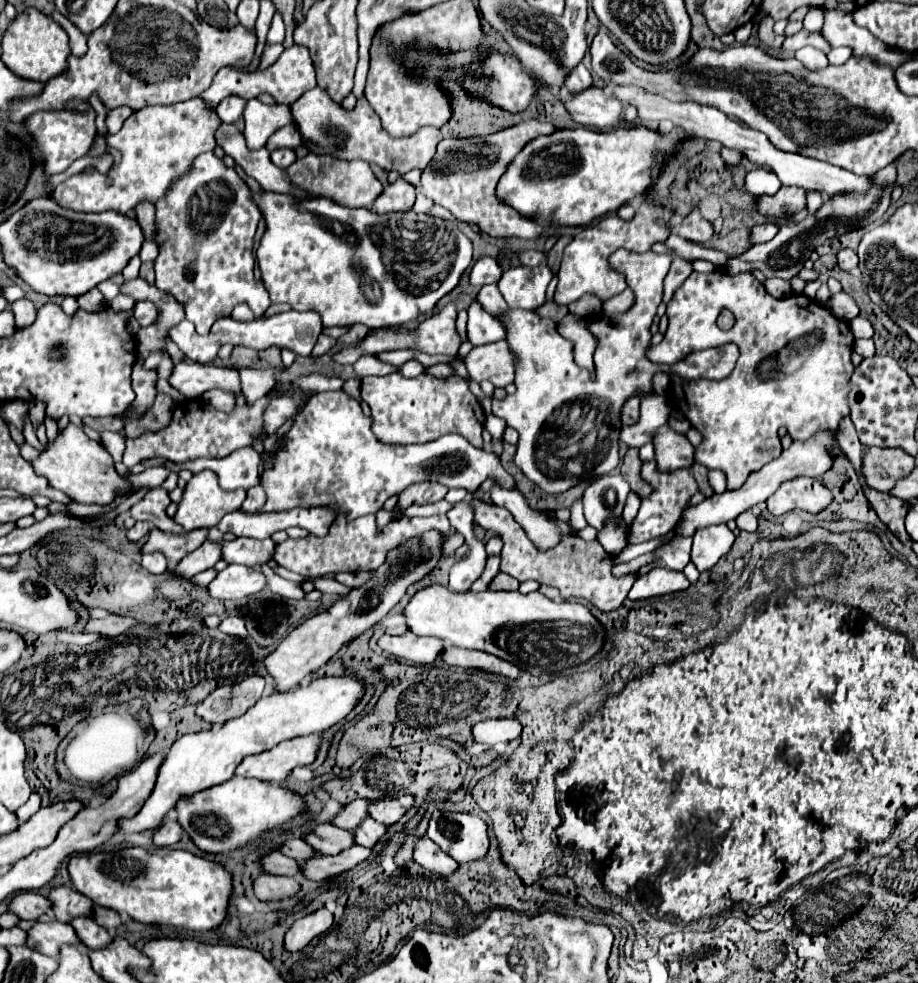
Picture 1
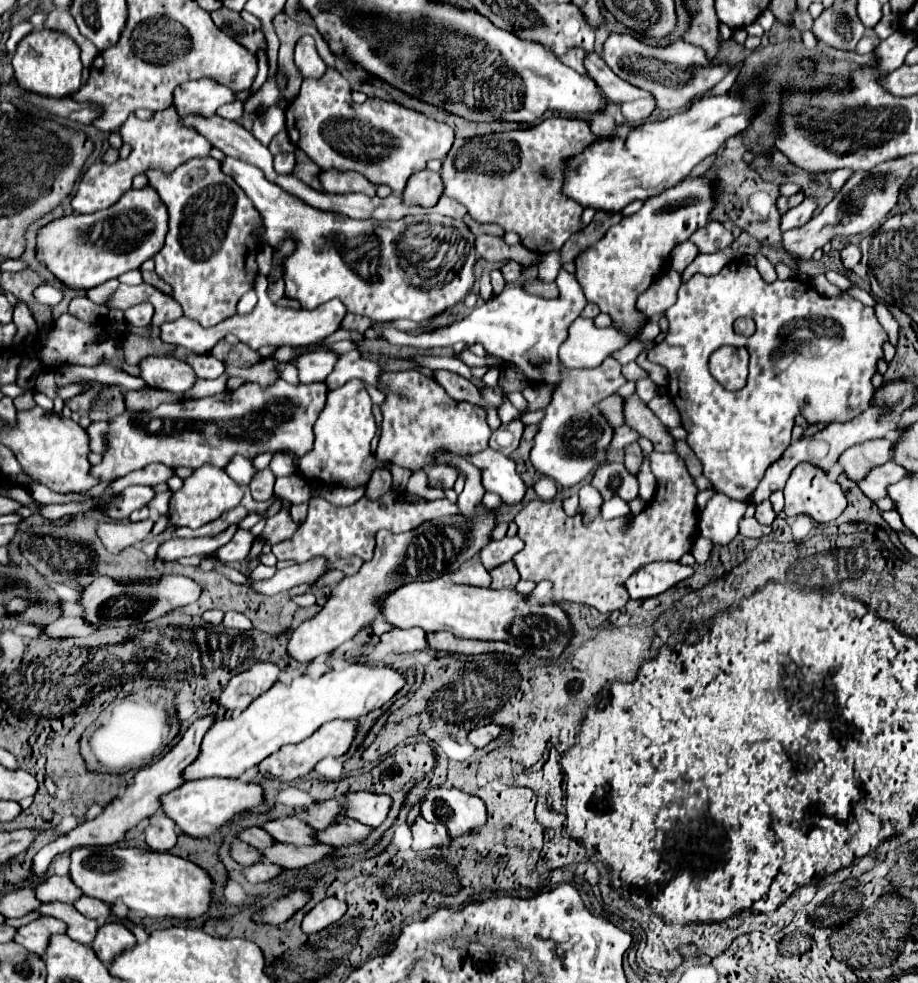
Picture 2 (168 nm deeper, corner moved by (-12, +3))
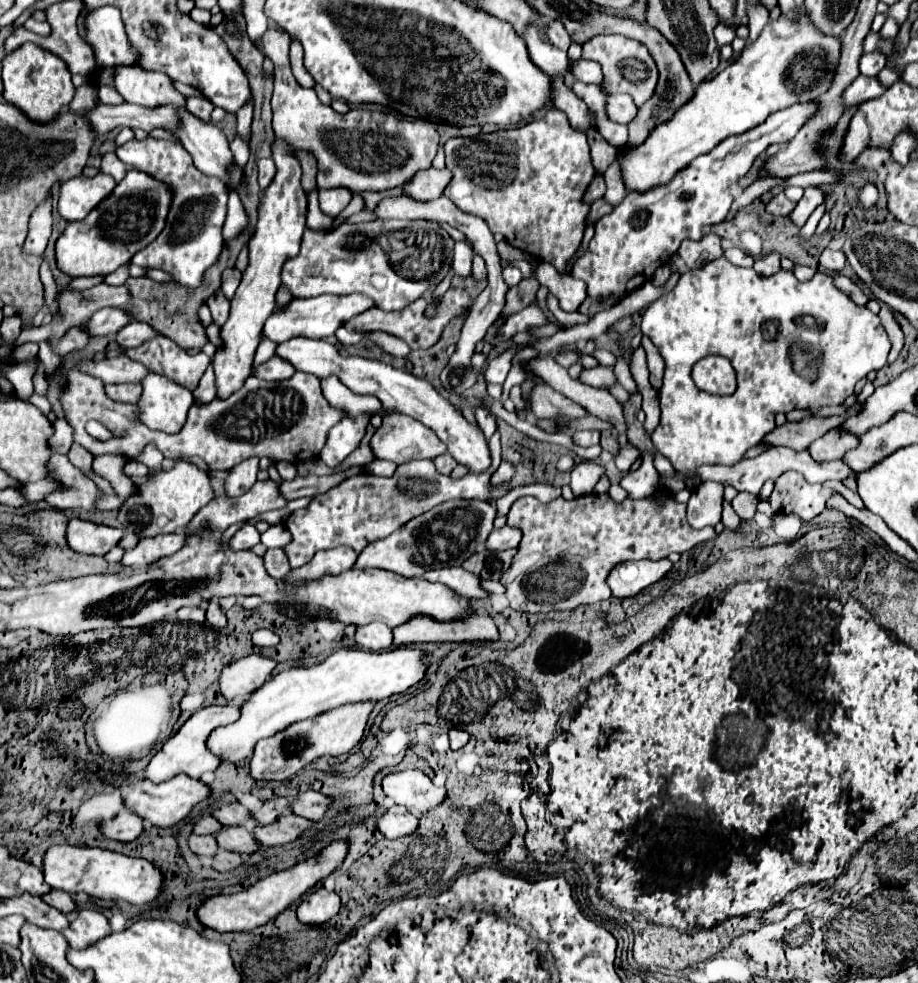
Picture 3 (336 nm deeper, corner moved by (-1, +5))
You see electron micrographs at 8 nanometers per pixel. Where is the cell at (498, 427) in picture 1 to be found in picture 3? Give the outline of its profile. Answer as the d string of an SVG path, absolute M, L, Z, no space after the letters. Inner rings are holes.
M514 345L507 353L495 357L489 361L489 367L485 371L485 381L489 383L497 383L497 385L503 385L509 369L511 369L511 360L515 354L515 351L522 348L527 348L528 345Z

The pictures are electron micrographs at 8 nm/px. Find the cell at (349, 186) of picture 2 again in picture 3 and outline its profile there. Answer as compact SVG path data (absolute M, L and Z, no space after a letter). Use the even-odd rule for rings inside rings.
M349 189L319 191L319 209L329 217L337 217L339 211L343 211L349 205L349 201L351 201Z

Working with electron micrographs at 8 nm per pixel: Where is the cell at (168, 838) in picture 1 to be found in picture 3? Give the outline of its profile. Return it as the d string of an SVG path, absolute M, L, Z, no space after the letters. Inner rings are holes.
M121 809L111 821L103 821L99 825L99 831L107 837L107 839L115 839L115 841L133 841L141 835L143 831L143 819L139 815L133 815L127 809Z

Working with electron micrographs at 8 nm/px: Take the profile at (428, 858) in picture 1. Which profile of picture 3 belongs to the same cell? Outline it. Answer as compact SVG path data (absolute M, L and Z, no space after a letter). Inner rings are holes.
M393 805L377 819L377 829L387 839L397 839L403 835L411 835L417 829L417 821L419 819L415 815L411 815L405 807Z

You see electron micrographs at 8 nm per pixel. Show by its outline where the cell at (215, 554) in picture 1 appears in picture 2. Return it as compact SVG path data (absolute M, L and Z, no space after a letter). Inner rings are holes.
M238 529L236 535L232 537L232 541L222 545L218 551L214 551L214 555L216 555L216 559L220 559L224 563L244 561L248 551L250 551L250 547L252 547L252 541L254 541L254 535L250 531Z

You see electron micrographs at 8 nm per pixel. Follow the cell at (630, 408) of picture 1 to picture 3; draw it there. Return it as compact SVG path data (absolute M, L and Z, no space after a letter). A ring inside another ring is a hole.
M537 381L533 391L529 393L529 403L533 407L533 413L539 417L539 419L545 419L545 417L557 417L557 415L565 415L569 419L579 419L579 417L585 417L585 409L579 407L577 403L573 403L571 399L559 395L557 391L553 391L549 385Z

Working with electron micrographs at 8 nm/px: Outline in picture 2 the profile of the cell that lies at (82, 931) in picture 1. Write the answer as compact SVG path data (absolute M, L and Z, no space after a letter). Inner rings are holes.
M42 903L42 907L38 909L42 915L52 915L60 921L64 921L68 925L66 935L70 935L72 939L76 939L78 943L90 945L92 937L96 937L96 929L100 927L96 921L86 919L80 911L76 911L72 905L68 903Z

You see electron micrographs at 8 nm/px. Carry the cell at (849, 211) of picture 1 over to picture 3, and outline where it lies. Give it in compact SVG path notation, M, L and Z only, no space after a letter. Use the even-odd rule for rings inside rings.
M869 183L869 185L865 185L863 191L859 193L859 203L861 203L865 209L869 209L869 207L873 207L873 205L877 203L877 197L879 197L879 193L877 193L875 185Z

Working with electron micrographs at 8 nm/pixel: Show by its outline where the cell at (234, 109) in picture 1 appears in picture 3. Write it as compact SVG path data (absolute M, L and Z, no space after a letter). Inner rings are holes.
M187 97L185 109L187 109L189 113L197 115L199 119L209 121L209 115L211 115L211 111L213 111L213 105L211 105L205 97Z

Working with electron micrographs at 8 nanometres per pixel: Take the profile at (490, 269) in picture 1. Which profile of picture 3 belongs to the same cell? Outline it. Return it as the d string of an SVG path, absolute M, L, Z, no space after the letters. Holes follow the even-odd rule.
M507 265L507 267L503 269L503 277L505 277L505 283L507 283L509 287L515 287L515 285L519 285L519 281L523 279L521 271L519 271L517 267L513 267L513 265Z

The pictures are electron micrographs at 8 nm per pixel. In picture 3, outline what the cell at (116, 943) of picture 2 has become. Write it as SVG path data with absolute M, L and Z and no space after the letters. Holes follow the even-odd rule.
M79 909L75 919L69 923L69 927L63 931L63 937L67 943L75 949L89 947L91 943L103 939L105 935L111 933L109 921L105 915L93 909Z

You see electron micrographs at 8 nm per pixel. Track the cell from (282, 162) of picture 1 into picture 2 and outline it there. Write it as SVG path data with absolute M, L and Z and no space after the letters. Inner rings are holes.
M278 153L274 157L274 169L278 173L292 173L296 167L296 155L294 153Z

